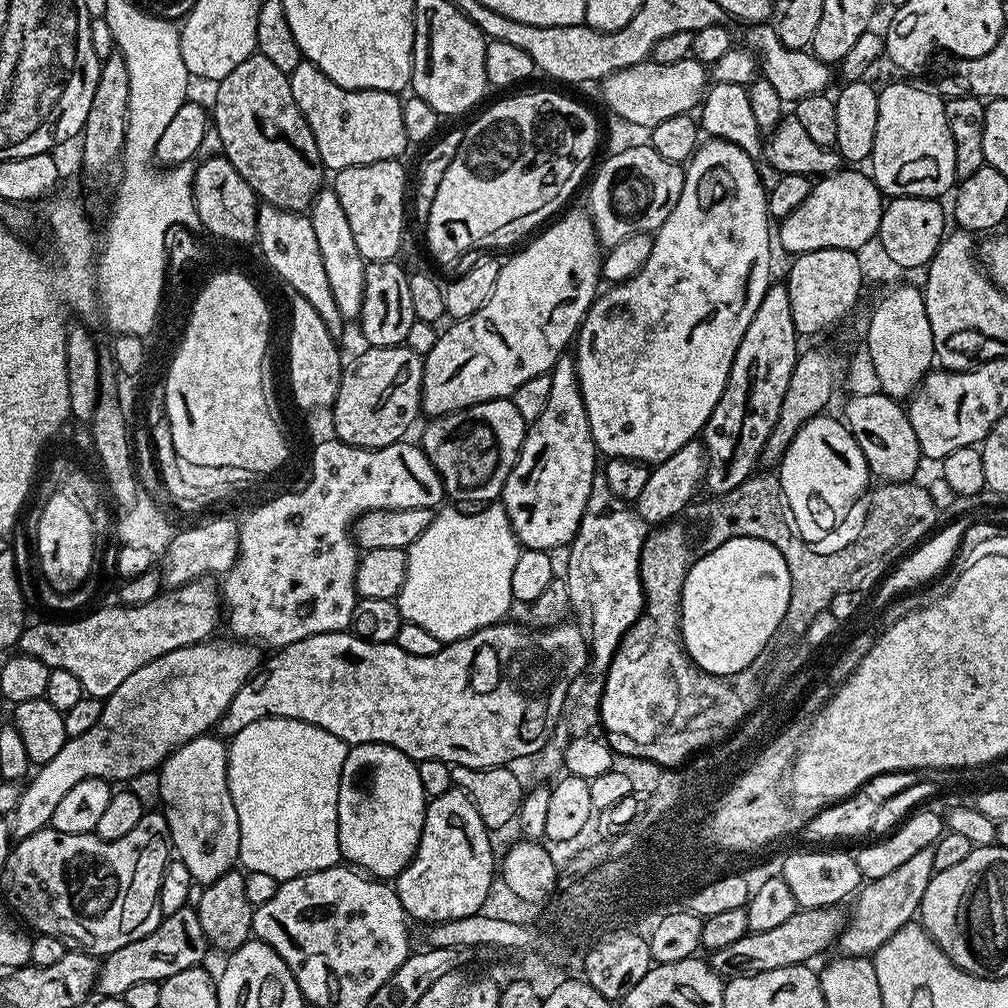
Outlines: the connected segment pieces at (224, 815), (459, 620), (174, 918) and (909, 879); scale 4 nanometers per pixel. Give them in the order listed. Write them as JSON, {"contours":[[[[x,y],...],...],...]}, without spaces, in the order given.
{"contours":[[[[216,734],[194,738],[164,761],[158,775],[160,796],[164,799],[162,811],[168,819],[170,844],[179,860],[186,862],[186,870],[190,870],[193,881],[205,885],[233,871],[240,858],[240,827],[238,810],[234,810],[234,798],[230,798],[228,789],[228,744]]],[[[492,502],[479,510],[441,507],[433,515],[430,526],[422,530],[422,538],[418,538],[418,542],[411,544],[406,551],[406,582],[402,582],[402,590],[395,602],[407,623],[422,626],[422,630],[434,634],[434,638],[442,642],[461,640],[486,626],[501,623],[507,617],[504,615],[514,607],[510,577],[514,575],[522,545],[516,538],[516,531],[512,528],[503,503]]],[[[186,906],[174,914],[164,916],[153,932],[146,938],[138,938],[138,942],[130,942],[122,946],[122,950],[114,950],[100,960],[100,972],[96,975],[95,991],[104,998],[120,998],[130,986],[138,982],[154,982],[170,978],[170,974],[179,974],[181,970],[203,965],[204,955],[210,952],[206,934],[202,930],[202,922],[198,922],[195,907]]],[[[931,847],[926,850],[918,850],[918,854],[911,855],[902,866],[898,866],[898,870],[893,870],[891,874],[886,874],[886,878],[867,881],[867,883],[855,893],[854,901],[856,900],[856,905],[853,906],[852,912],[850,908],[850,915],[847,917],[844,929],[840,932],[838,948],[844,951],[841,953],[843,953],[845,957],[871,957],[902,925],[913,923],[914,917],[920,911],[922,894],[926,894],[926,886],[932,881],[935,872],[934,847]]]]}

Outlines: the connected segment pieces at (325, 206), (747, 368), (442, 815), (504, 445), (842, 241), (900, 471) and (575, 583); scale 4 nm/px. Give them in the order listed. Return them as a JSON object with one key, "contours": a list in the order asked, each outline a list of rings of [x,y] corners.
{"contours":[[[[320,191],[311,206],[310,215],[314,235],[318,238],[318,251],[322,253],[322,266],[326,266],[326,278],[330,281],[330,291],[334,293],[334,302],[338,302],[338,310],[345,321],[355,321],[362,310],[366,261],[358,250],[358,245],[354,243],[350,222],[342,211],[342,202],[338,202],[336,191]]],[[[776,282],[768,287],[762,298],[762,306],[754,314],[730,366],[722,398],[704,423],[702,443],[706,453],[703,483],[712,494],[734,490],[757,471],[756,463],[765,455],[768,439],[778,422],[782,410],[782,398],[790,384],[790,374],[798,355],[798,333],[794,326],[794,314],[790,310],[788,285]]],[[[452,787],[441,796],[431,797],[424,809],[424,829],[420,835],[420,845],[412,855],[412,860],[399,876],[395,877],[394,887],[402,902],[405,913],[413,921],[428,920],[429,925],[444,924],[447,920],[457,920],[475,916],[488,900],[488,891],[492,888],[492,843],[488,837],[490,829],[482,822],[474,802],[467,792]]],[[[508,398],[487,400],[449,416],[429,419],[427,423],[418,443],[434,470],[438,470],[445,497],[464,506],[495,501],[504,491],[506,478],[510,478],[510,470],[518,462],[524,441],[526,421],[518,414],[516,403]]],[[[837,170],[826,176],[821,176],[813,183],[810,194],[794,214],[790,214],[785,220],[779,221],[780,236],[778,232],[778,244],[791,254],[801,252],[813,252],[814,250],[826,250],[827,248],[841,248],[842,250],[861,250],[868,243],[875,241],[880,235],[880,223],[886,203],[880,187],[872,180],[867,171],[844,172]]],[[[879,390],[852,396],[844,408],[842,419],[858,442],[873,477],[881,476],[884,482],[908,482],[913,479],[911,476],[922,464],[922,457],[914,426],[910,426],[905,405],[899,399],[885,396]]],[[[598,474],[592,483],[588,508],[572,540],[568,552],[569,601],[580,600],[588,611],[586,632],[590,637],[590,652],[603,662],[611,661],[620,639],[644,610],[644,587],[640,581],[640,555],[650,531],[635,507],[619,500]]]]}

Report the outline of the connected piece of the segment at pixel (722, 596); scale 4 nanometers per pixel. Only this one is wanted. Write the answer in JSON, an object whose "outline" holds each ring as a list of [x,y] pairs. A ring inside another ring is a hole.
{"outline":[[[730,538],[730,542],[722,542],[722,546],[709,548],[703,554],[705,556],[701,560],[700,557],[693,559],[692,566],[684,578],[684,588],[680,591],[680,639],[683,640],[684,649],[696,667],[701,668],[703,672],[709,672],[711,676],[732,678],[743,673],[740,672],[743,668],[750,667],[763,654],[764,647],[772,640],[772,635],[781,631],[786,606],[790,602],[790,570],[786,570],[786,558],[782,558],[782,554],[778,554],[778,550],[770,546],[770,542],[762,542],[758,538]]]}

